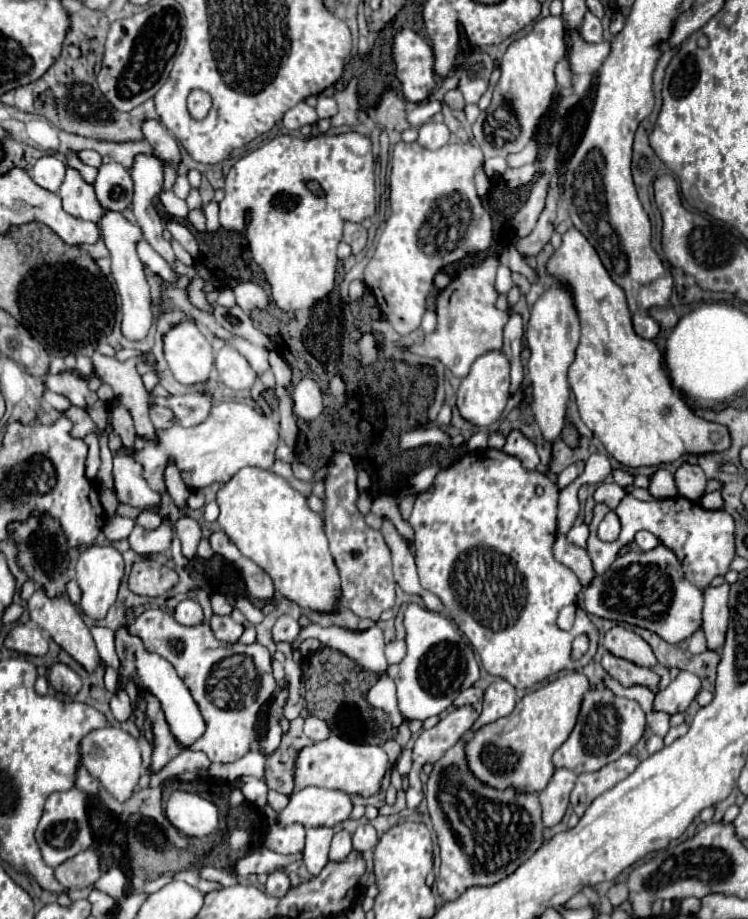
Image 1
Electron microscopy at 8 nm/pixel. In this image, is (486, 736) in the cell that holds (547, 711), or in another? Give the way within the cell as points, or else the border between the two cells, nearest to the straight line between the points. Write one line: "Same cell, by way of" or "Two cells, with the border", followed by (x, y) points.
Same cell, by way of (532, 732)

